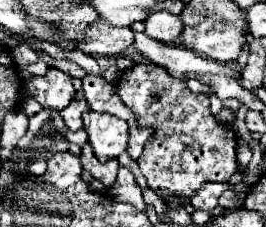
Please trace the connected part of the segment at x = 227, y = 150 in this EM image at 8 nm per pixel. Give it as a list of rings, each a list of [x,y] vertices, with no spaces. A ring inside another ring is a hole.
[[[139,63],[119,77],[117,95],[133,111],[139,127],[153,129],[139,157],[139,169],[147,185],[163,199],[189,199],[203,183],[225,183],[237,173],[237,135],[211,115],[205,93],[189,91],[183,81],[173,79],[165,69],[153,67],[153,63]]]

